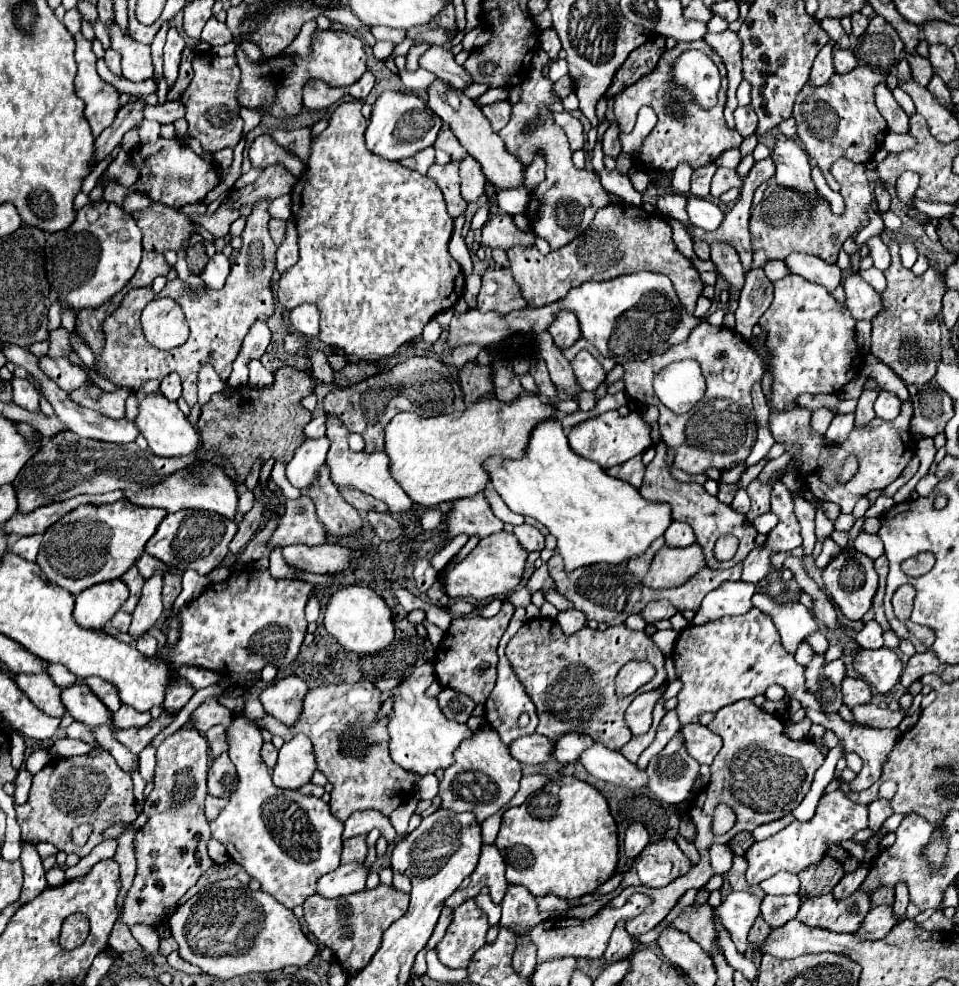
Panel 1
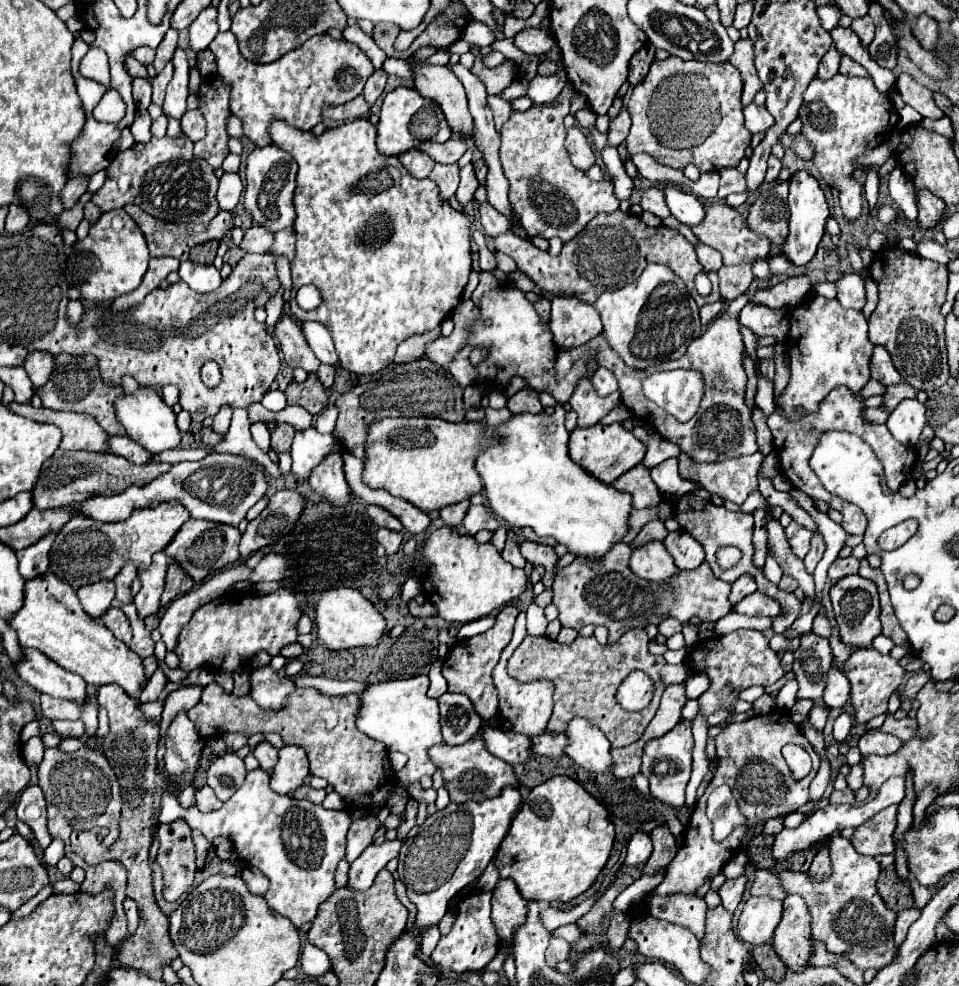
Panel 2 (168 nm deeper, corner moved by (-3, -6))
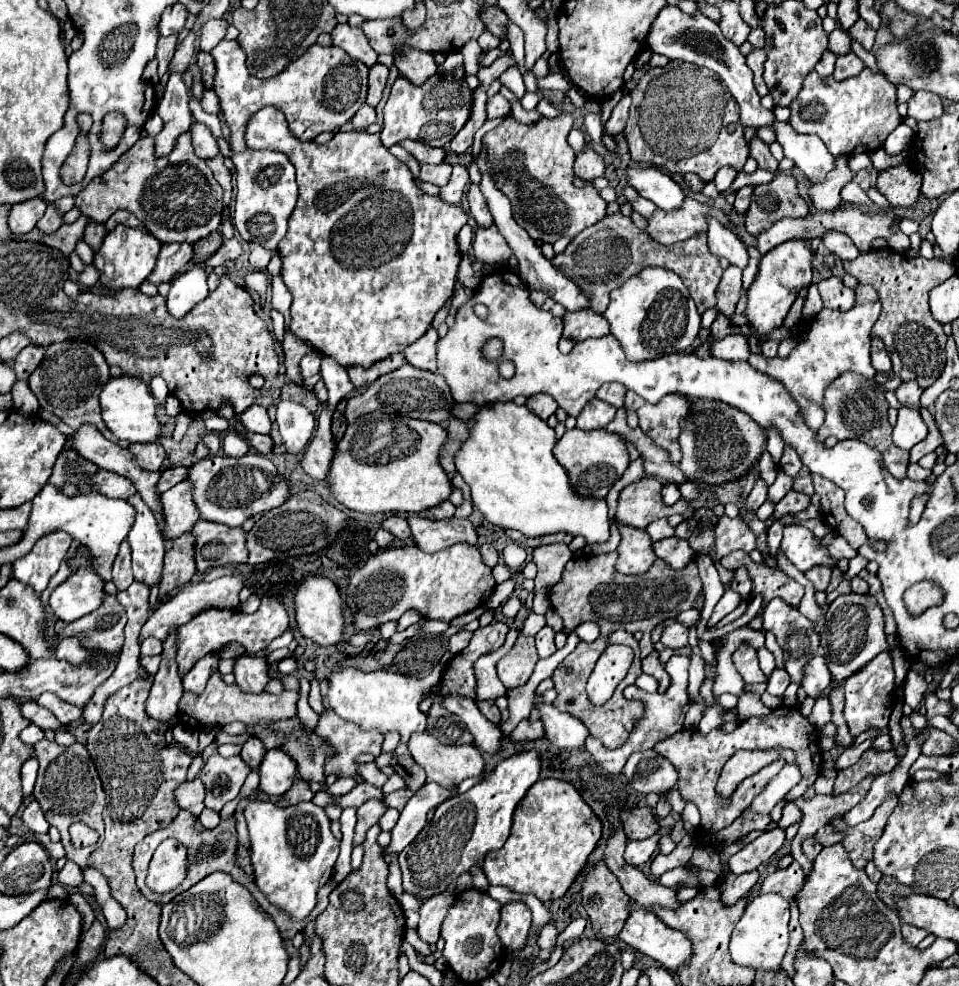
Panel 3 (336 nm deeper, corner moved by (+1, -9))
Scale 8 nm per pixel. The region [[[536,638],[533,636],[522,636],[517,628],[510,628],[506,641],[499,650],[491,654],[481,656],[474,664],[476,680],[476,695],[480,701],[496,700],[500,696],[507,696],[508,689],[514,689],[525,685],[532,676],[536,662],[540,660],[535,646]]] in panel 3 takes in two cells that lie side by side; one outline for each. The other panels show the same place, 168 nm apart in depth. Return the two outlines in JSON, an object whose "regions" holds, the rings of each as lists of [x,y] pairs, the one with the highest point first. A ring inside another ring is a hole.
{"regions":[[[[510,628],[506,636],[506,641],[499,650],[492,651],[491,654],[481,656],[474,664],[476,680],[476,695],[480,701],[496,700],[500,696],[507,696],[508,689],[498,677],[496,666],[501,658],[511,652],[515,641],[520,636],[517,628]]],[[[520,635],[509,654],[499,660],[496,671],[507,689],[525,685],[540,660],[535,646],[536,638]]]]}

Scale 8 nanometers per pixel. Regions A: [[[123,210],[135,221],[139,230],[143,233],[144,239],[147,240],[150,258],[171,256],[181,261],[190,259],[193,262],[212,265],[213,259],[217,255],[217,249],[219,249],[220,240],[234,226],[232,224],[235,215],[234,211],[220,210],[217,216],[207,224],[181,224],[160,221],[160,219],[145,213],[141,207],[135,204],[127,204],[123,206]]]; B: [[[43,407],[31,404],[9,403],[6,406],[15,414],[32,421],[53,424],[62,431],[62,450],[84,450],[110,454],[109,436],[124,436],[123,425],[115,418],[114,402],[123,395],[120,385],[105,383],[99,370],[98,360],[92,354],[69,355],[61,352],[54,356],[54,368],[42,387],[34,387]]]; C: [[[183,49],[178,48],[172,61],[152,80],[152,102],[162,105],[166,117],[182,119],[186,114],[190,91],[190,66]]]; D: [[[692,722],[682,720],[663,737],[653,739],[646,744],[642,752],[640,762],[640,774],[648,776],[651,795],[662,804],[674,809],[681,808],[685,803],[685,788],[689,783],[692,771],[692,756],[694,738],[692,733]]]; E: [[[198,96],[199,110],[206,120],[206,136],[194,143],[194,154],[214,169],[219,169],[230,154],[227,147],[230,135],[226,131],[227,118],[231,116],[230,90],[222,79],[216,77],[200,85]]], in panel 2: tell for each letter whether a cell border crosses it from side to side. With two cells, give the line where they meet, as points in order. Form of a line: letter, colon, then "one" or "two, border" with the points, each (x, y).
A: two, border (219, 240), (212, 238), (199, 243), (189, 252), (189, 258)
B: two, border (43, 407), (61, 411), (87, 412), (110, 435)
C: two, border (172, 61), (173, 73), (166, 86), (162, 104)
D: one
E: one

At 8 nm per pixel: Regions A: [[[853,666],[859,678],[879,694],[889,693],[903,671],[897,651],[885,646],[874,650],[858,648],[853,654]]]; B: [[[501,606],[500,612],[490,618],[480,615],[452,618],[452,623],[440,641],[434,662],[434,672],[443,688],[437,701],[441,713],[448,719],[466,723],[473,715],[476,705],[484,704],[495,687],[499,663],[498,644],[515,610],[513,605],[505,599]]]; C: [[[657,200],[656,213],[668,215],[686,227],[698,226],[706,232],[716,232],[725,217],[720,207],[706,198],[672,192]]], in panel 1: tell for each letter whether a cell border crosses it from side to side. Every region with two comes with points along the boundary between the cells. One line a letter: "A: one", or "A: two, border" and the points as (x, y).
A: one
B: two, border (443, 688), (447, 686), (464, 692), (476, 704)
C: two, border (689, 196), (686, 203), (686, 211), (691, 225)

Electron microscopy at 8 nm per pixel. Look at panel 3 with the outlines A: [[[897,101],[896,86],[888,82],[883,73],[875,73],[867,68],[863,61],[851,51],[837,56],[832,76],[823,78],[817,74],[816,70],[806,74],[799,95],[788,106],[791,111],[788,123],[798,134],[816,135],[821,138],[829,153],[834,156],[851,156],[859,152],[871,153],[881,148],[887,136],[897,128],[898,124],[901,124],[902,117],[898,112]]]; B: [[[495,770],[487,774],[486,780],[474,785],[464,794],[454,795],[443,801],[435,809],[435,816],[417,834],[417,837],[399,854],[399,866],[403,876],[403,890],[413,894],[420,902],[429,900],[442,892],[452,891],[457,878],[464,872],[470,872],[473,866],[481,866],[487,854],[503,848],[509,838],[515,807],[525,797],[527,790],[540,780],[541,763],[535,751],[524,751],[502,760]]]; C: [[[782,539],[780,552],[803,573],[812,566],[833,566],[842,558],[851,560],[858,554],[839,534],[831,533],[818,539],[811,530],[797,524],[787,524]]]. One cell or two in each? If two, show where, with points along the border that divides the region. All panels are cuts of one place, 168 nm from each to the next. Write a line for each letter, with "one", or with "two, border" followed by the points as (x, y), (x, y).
A: two, border (865, 68), (856, 75), (842, 80), (831, 77)
B: one
C: two, border (819, 539), (818, 542), (825, 548), (833, 562)

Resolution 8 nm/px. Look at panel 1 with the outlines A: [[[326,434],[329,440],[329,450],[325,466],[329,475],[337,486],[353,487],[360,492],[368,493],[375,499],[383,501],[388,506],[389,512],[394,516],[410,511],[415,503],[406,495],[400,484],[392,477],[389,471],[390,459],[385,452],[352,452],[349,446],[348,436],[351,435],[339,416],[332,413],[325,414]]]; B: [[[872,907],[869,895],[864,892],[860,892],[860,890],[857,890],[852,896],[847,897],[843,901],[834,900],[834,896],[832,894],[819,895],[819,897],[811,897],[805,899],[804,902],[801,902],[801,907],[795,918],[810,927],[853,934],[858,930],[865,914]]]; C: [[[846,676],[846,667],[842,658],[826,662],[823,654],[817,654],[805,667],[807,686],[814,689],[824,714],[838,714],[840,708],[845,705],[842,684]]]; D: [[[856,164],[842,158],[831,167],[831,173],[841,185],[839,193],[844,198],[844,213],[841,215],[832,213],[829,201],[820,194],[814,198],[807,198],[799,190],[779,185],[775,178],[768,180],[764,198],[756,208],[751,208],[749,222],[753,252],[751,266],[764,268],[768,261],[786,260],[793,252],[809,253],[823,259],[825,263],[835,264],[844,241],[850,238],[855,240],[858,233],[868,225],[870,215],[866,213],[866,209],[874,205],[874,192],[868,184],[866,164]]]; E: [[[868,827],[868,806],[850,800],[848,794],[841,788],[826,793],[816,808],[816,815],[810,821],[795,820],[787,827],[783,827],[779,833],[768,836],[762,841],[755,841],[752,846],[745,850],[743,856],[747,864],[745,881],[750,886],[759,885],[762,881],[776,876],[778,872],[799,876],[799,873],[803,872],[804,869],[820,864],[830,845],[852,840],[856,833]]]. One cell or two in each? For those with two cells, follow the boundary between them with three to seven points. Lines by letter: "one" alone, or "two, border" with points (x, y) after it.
A: one
B: one
C: one
D: one
E: one

